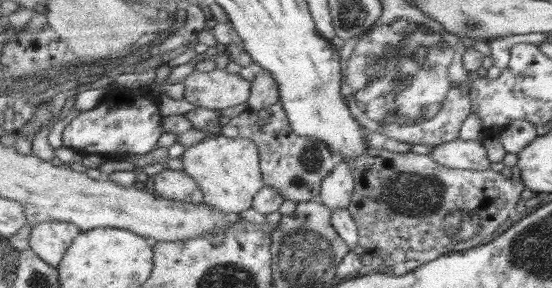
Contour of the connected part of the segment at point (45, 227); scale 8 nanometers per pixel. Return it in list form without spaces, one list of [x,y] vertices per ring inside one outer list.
[[[44,222],[29,229],[30,248],[54,267],[59,266],[72,242],[82,232],[80,227],[70,222]]]

